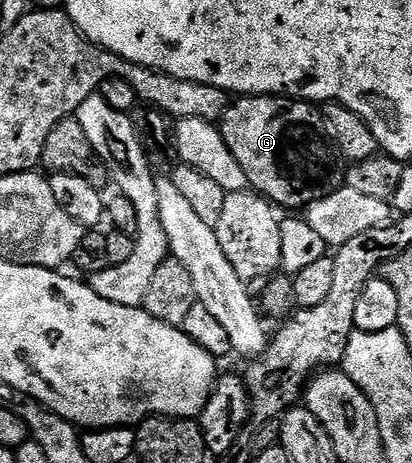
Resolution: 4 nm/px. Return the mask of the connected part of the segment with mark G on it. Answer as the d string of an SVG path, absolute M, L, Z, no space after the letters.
M240 95L229 104L218 122L218 128L226 147L230 147L230 155L234 155L234 159L238 159L238 167L246 171L249 186L267 197L273 206L285 205L288 211L300 211L318 199L326 199L326 195L345 188L345 158L328 134L324 114L315 104L298 101L295 97Z

